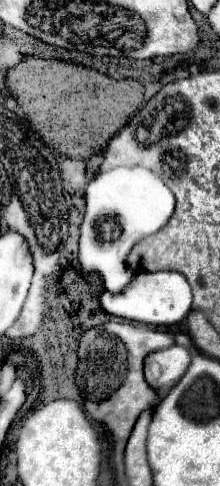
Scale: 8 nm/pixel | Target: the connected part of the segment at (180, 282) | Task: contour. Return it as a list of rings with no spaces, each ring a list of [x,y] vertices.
[[[154,272],[154,274],[138,274],[130,286],[126,286],[120,294],[104,292],[100,296],[104,310],[112,316],[120,316],[126,320],[154,324],[154,326],[174,326],[180,324],[189,314],[192,306],[192,290],[188,280],[180,272]]]

